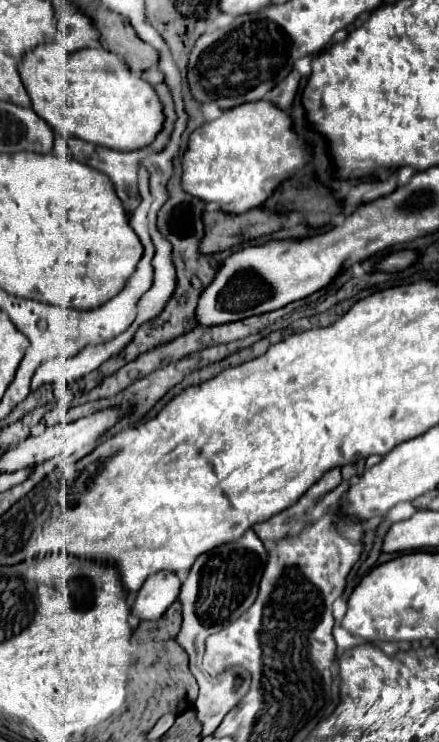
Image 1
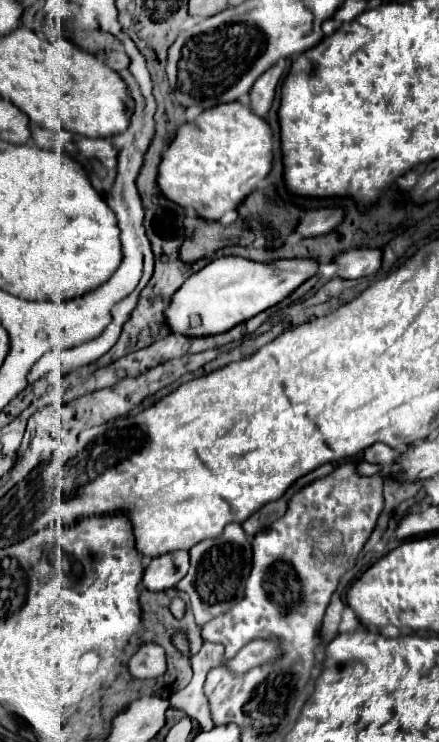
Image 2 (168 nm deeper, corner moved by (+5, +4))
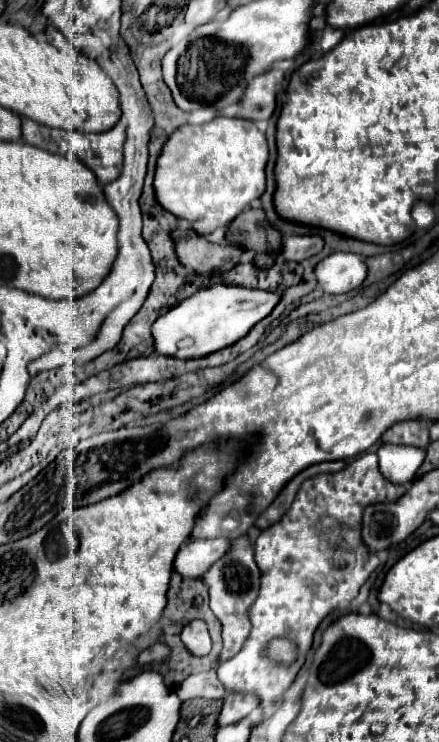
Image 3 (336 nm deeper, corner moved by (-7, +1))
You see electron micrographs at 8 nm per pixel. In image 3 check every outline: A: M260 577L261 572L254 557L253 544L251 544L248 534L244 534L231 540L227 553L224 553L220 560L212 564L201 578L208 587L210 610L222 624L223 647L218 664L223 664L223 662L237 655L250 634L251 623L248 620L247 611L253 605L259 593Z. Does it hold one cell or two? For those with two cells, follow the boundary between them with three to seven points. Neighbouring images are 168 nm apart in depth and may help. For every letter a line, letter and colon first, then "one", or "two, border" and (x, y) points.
A: one

